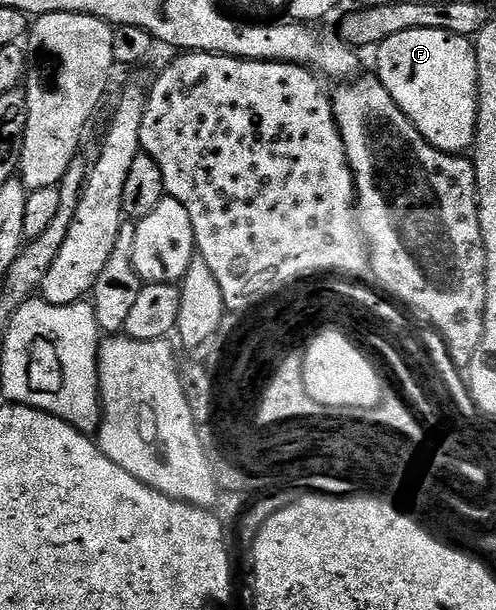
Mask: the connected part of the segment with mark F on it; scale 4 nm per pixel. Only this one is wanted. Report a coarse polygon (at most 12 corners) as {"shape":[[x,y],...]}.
{"shape":[[435,28],[376,47],[383,88],[436,150],[477,131],[477,52]]}

